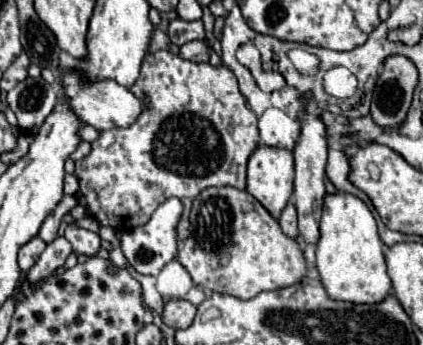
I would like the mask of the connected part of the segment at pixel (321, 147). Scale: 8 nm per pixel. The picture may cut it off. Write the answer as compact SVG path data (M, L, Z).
M307 114L303 116L305 124L301 130L301 140L297 148L293 150L295 156L295 192L293 202L299 214L299 234L303 236L305 244L317 244L321 232L319 232L319 220L323 212L323 200L325 200L325 164L327 164L327 140L325 140L325 126L323 122Z

